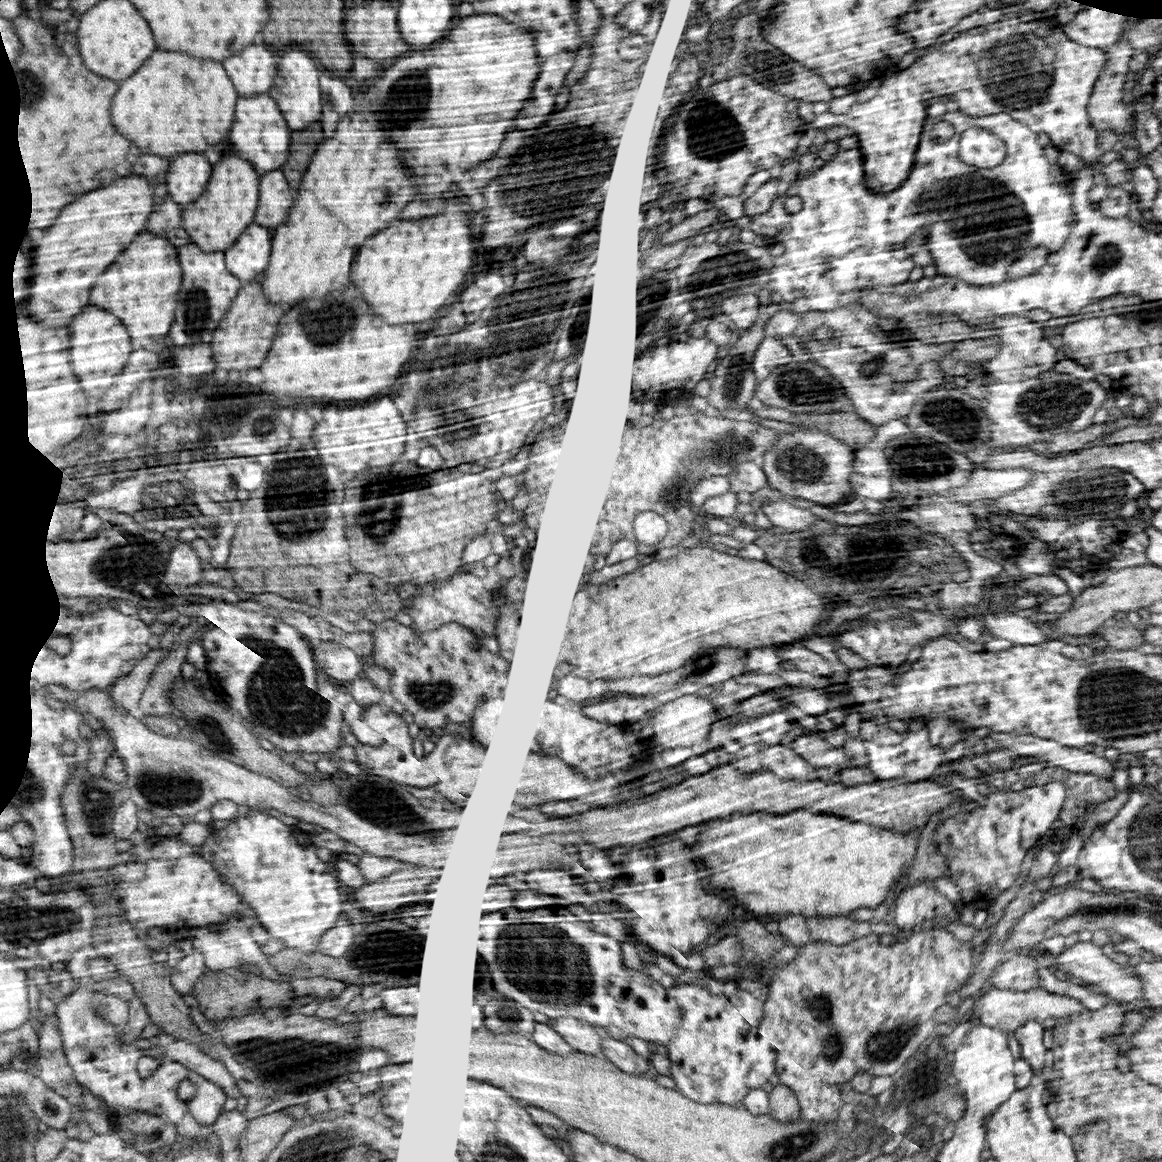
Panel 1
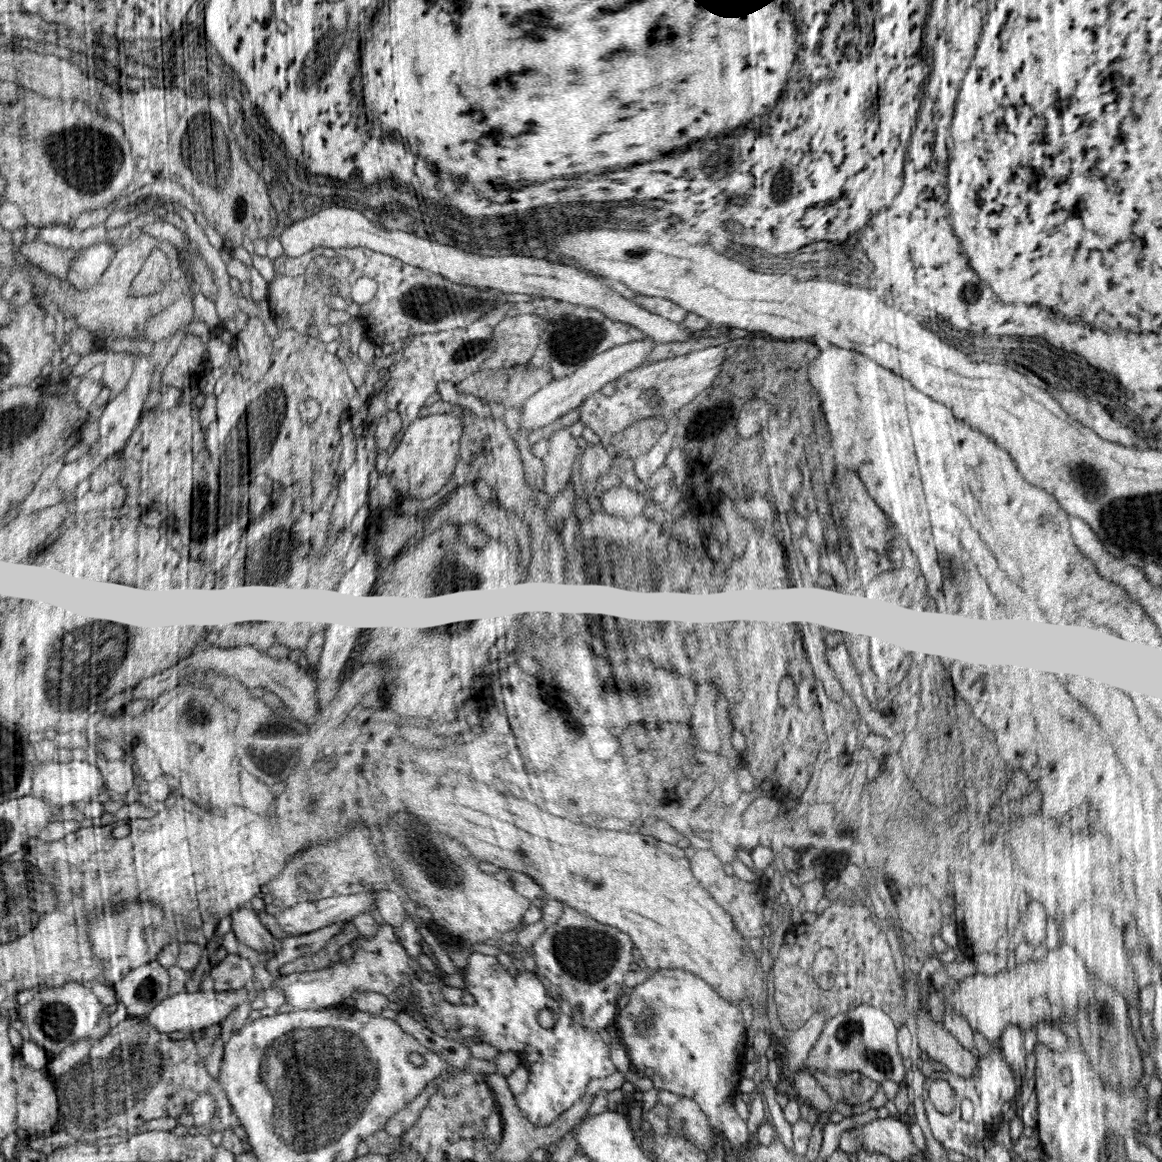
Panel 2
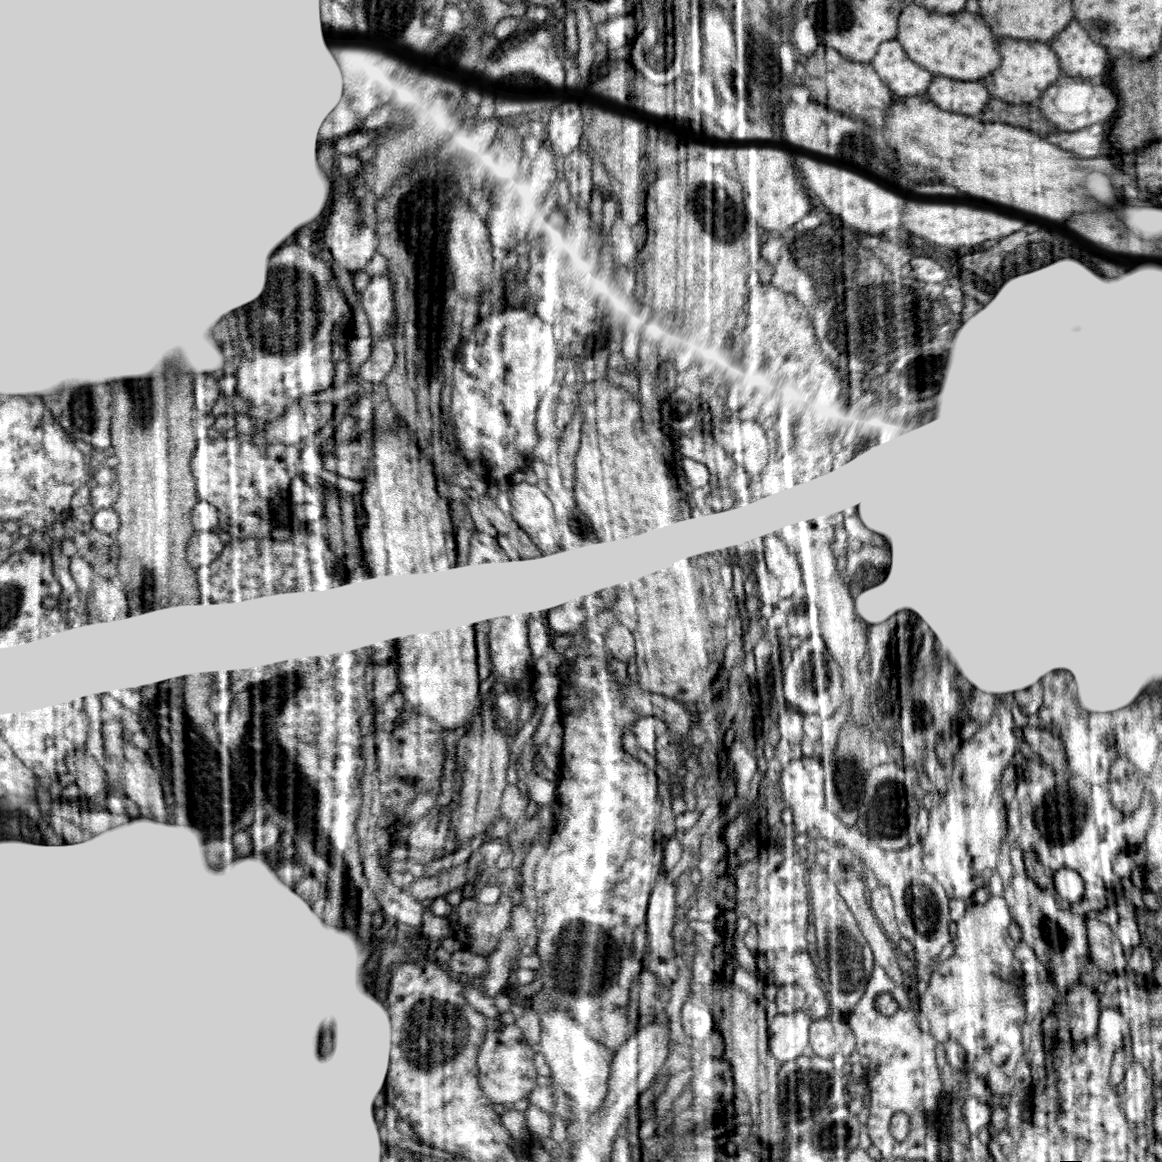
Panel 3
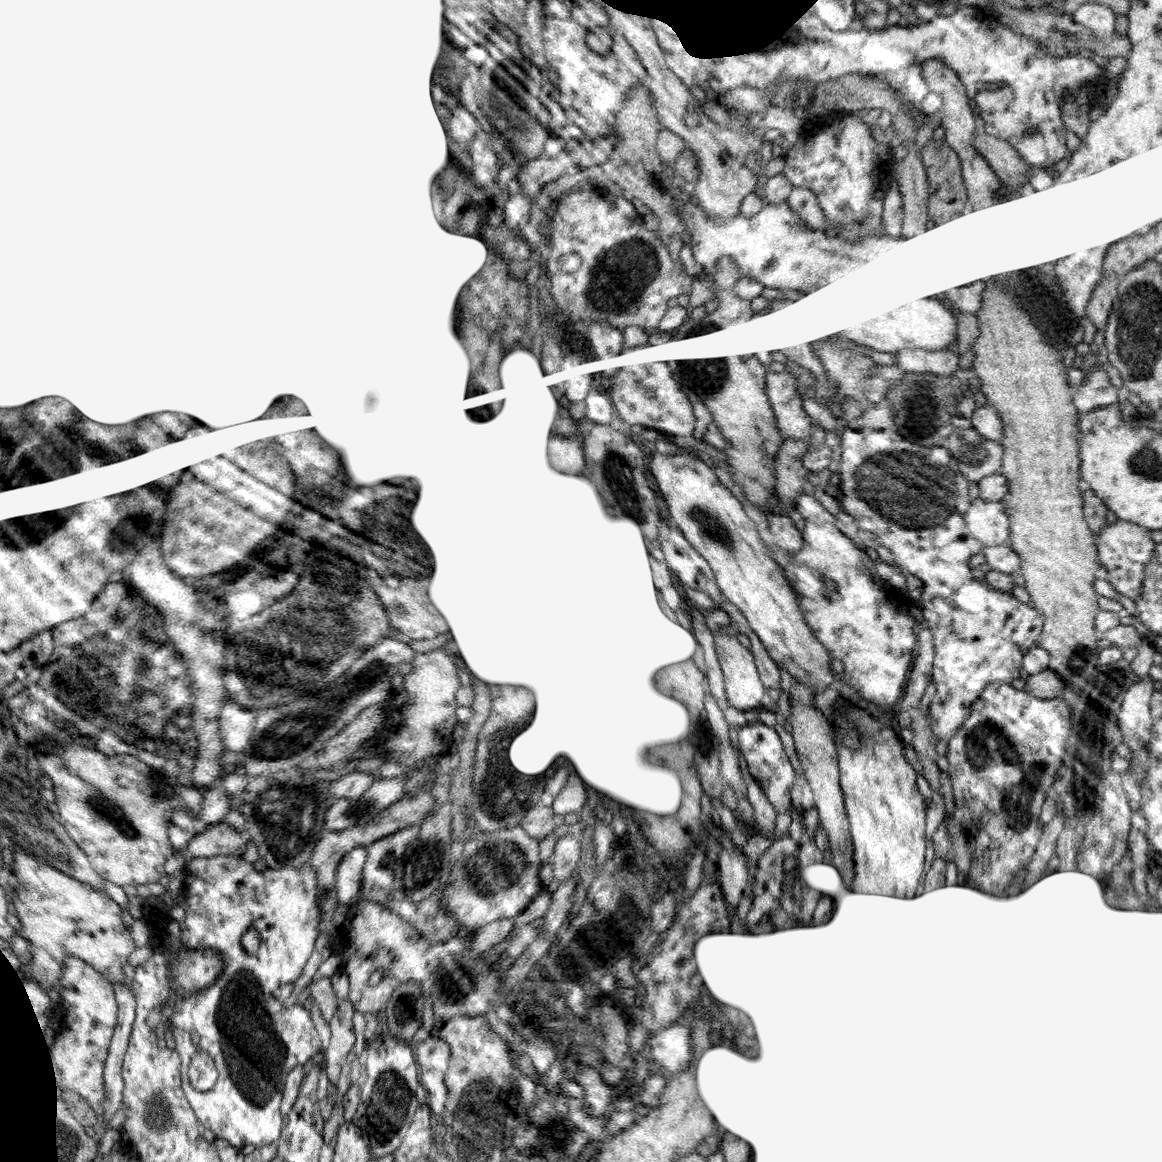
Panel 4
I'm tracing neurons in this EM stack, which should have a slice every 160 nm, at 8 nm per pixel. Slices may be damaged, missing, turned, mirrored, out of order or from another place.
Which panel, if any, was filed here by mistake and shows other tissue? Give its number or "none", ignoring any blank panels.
2

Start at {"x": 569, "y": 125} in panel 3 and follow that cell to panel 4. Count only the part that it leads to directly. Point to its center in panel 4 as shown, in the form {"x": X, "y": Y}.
{"x": 577, "y": 383}

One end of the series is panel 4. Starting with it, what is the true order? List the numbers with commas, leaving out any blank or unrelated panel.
4, 1, 3

